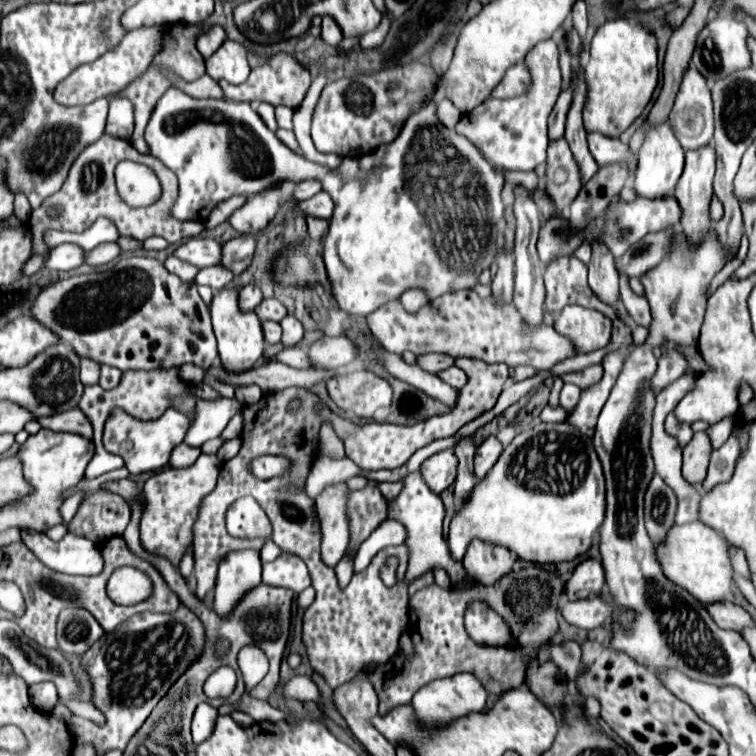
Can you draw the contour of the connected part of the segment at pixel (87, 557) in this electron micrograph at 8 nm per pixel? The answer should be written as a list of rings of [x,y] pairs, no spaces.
[[[22,531],[22,541],[52,571],[68,575],[96,575],[104,569],[100,545],[86,537],[66,533],[62,541],[54,543],[44,533]]]

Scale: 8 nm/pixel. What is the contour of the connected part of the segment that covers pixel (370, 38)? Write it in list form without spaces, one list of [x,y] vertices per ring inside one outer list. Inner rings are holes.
[[[384,11],[384,13],[382,13],[382,21],[380,21],[380,25],[378,25],[376,29],[372,29],[372,31],[364,33],[364,37],[360,39],[360,45],[362,45],[364,49],[370,49],[372,45],[374,45],[374,47],[376,47],[376,45],[380,45],[380,43],[384,41],[382,37],[386,37],[386,33],[388,33],[390,21],[392,21],[392,13]]]

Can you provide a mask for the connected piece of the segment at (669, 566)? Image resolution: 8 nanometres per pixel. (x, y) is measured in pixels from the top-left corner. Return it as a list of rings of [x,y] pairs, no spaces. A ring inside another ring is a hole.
[[[700,521],[672,525],[668,541],[664,541],[664,545],[656,545],[656,557],[660,557],[660,567],[664,569],[664,575],[682,589],[688,589],[688,593],[692,593],[692,597],[696,597],[698,601],[714,603],[722,599],[732,599],[734,569],[728,557],[728,543],[712,527]]]

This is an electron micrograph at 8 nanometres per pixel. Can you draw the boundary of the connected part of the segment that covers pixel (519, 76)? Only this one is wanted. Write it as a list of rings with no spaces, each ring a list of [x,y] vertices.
[[[518,63],[506,71],[500,85],[492,91],[492,97],[498,97],[498,99],[520,97],[520,95],[528,93],[530,85],[532,85],[532,77],[528,73],[528,67],[524,63]]]

